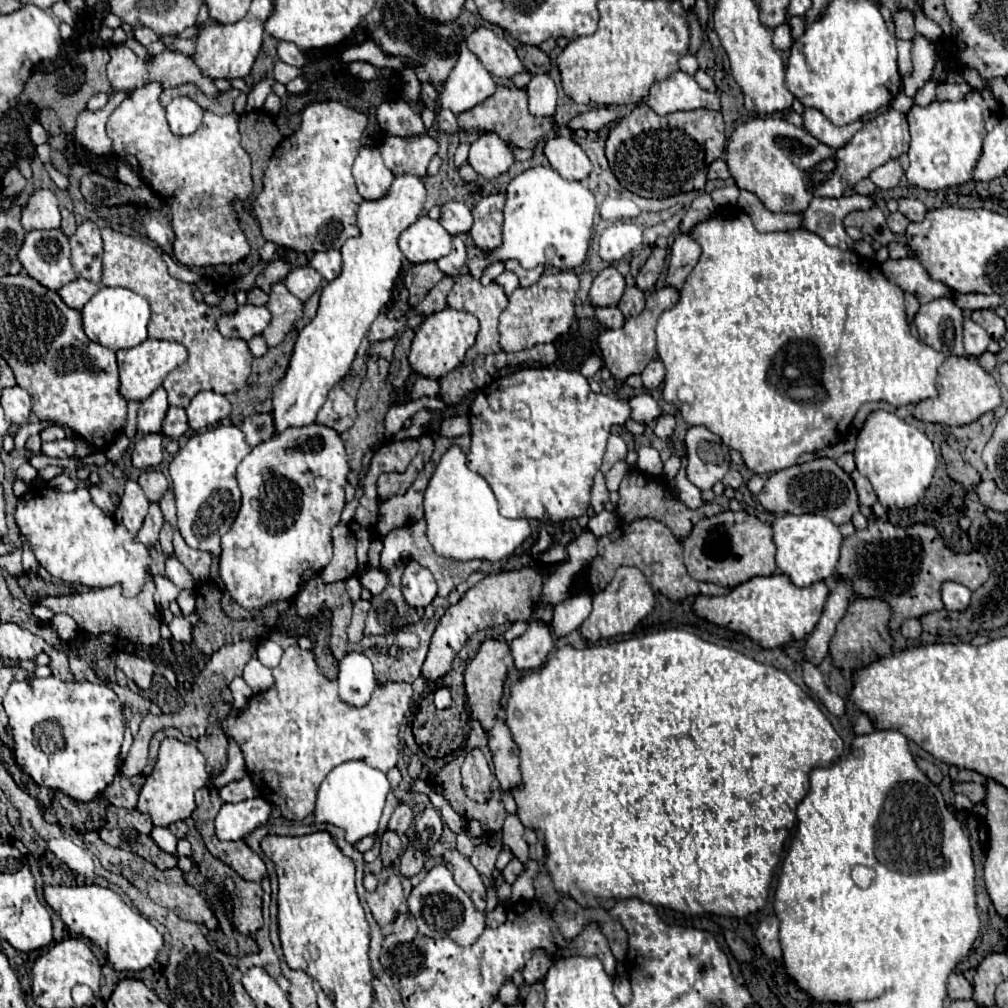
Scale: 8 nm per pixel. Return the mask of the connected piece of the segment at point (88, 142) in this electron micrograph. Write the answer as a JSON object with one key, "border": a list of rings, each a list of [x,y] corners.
{"border":[[[125,92],[117,93],[110,97],[107,105],[96,112],[84,110],[78,116],[76,124],[76,140],[93,154],[108,154],[110,152],[110,138],[106,136],[106,122],[112,112],[127,97]]]}

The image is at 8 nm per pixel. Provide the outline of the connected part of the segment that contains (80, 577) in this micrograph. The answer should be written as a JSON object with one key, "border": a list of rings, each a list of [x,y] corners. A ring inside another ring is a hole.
{"border":[[[46,486],[30,488],[16,500],[14,518],[40,566],[64,582],[78,582],[90,588],[122,584],[126,596],[136,596],[150,578],[148,566],[152,558],[148,556],[148,548],[134,542],[132,534],[122,524],[104,514],[92,502],[86,488],[76,488],[72,492]]]}

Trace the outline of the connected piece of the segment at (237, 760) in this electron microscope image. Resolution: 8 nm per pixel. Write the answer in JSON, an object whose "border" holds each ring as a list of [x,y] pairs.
{"border":[[[228,738],[228,766],[226,770],[214,778],[214,786],[222,788],[224,784],[232,782],[232,780],[240,780],[242,776],[246,776],[246,766],[244,766],[244,758],[240,752],[240,746],[236,746],[236,742],[232,742],[232,738]]]}

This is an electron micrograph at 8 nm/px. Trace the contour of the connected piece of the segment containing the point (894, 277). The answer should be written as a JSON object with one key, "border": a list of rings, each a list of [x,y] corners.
{"border":[[[916,258],[886,260],[882,264],[882,272],[892,284],[900,286],[904,292],[912,292],[920,304],[936,298],[952,298],[954,294],[946,284],[932,280]]]}

